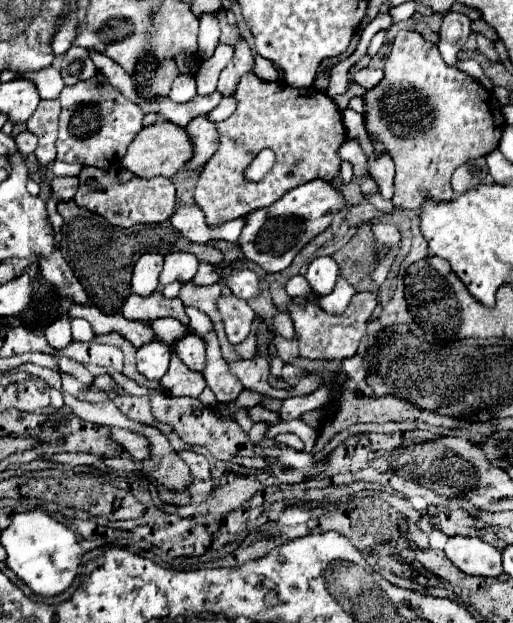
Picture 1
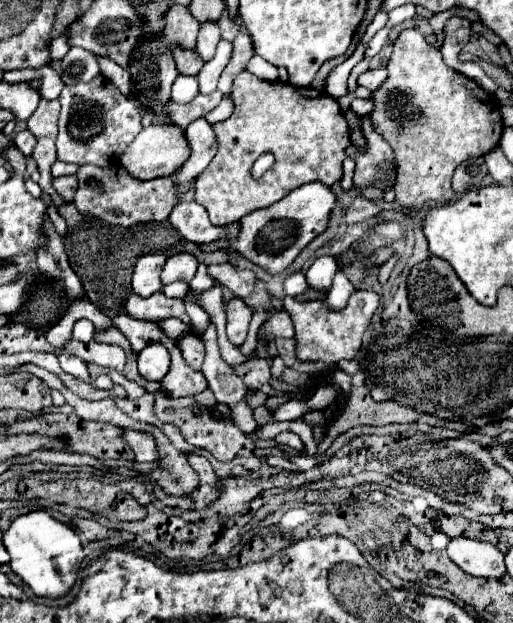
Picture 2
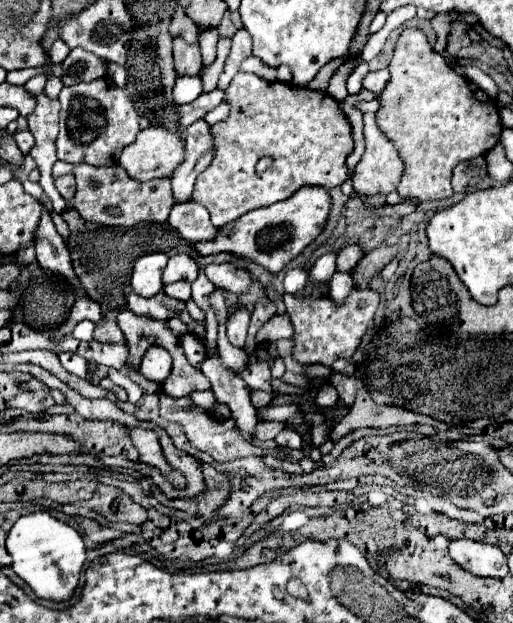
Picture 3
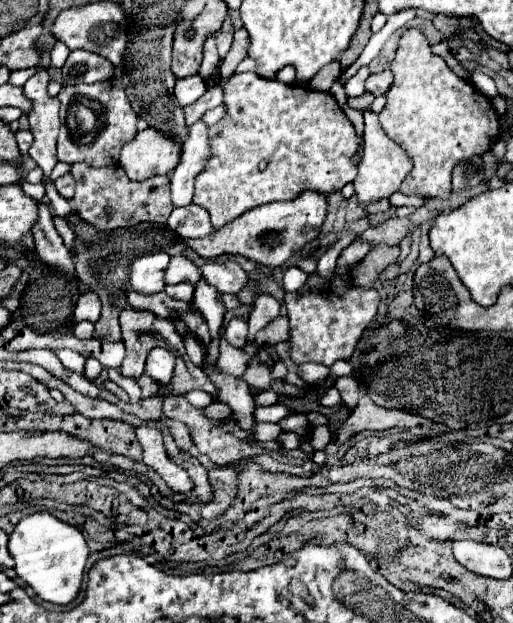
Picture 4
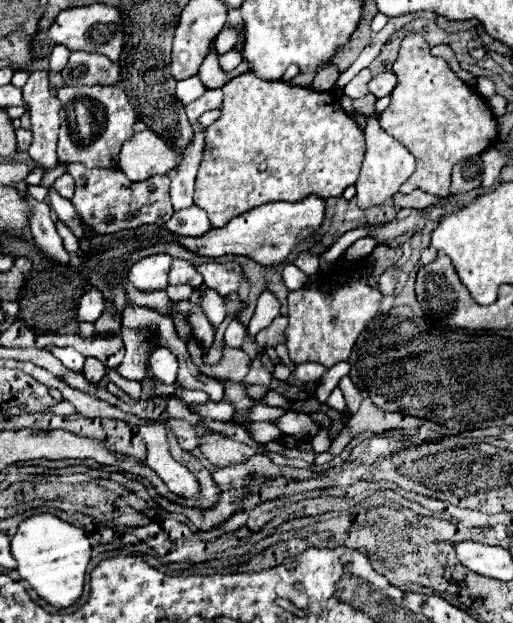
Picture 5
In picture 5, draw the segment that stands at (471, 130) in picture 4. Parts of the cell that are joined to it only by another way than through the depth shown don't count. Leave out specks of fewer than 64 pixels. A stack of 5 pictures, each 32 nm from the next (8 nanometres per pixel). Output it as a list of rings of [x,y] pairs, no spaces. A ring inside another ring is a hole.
[[[410,32],[402,38],[400,56],[394,62],[394,74],[400,84],[390,96],[390,106],[378,116],[378,122],[390,136],[410,148],[418,162],[416,172],[402,184],[400,194],[410,194],[420,188],[436,196],[450,196],[452,166],[458,160],[482,154],[496,144],[496,118],[484,98],[466,86],[450,70],[444,58],[430,54],[428,42],[418,32]]]

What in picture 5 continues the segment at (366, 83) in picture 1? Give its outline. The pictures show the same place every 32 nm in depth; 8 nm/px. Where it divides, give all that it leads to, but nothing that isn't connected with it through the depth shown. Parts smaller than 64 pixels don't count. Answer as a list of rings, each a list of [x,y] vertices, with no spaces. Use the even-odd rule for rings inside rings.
[[[384,72],[384,74],[378,74],[376,78],[370,80],[368,88],[370,88],[370,94],[374,94],[376,98],[382,98],[382,96],[390,96],[392,90],[398,86],[398,78],[394,72]]]

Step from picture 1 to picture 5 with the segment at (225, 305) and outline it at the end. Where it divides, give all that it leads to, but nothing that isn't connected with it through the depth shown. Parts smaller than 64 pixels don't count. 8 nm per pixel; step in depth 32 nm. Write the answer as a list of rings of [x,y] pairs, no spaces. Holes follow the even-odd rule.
[[[232,320],[226,328],[226,334],[224,334],[224,342],[226,346],[230,348],[240,348],[242,342],[244,342],[244,334],[246,334],[246,328],[242,326],[240,320]]]

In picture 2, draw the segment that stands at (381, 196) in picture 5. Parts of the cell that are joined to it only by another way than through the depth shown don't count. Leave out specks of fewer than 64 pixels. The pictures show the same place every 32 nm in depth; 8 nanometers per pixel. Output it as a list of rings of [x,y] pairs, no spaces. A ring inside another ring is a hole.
[[[370,116],[362,118],[362,128],[366,132],[366,152],[356,158],[356,170],[354,170],[354,186],[358,190],[364,190],[368,186],[386,190],[396,184],[398,164],[392,146],[374,130]],[[384,164],[388,164],[390,172],[380,170]]]

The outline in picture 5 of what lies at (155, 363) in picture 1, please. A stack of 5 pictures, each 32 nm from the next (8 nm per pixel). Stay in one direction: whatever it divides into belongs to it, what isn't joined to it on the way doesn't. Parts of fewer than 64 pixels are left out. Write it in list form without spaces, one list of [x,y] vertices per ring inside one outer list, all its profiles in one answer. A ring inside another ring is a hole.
[[[154,348],[150,358],[152,372],[166,384],[174,384],[178,376],[178,358],[170,352],[170,348]]]

